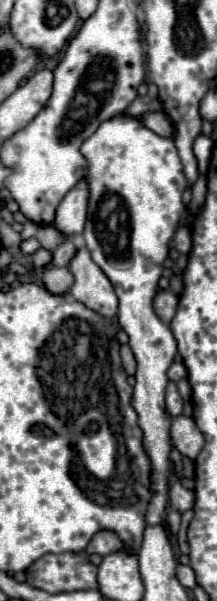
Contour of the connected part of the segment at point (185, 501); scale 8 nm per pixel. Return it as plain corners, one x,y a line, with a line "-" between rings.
177,480
173,486
171,486
171,506
177,510
177,512
185,512
189,508
193,508
193,502
195,502
195,494
191,490
187,490
181,480

